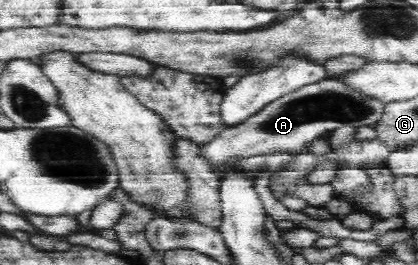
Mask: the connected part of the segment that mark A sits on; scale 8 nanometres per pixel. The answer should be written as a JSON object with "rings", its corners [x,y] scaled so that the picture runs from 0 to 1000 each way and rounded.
{"rings":[[[782,287],[656,377],[622,426],[589,453],[591,468],[581,460],[581,475],[545,483],[524,521],[481,551],[483,585],[519,630],[548,589],[593,592],[663,566],[720,566],[766,509],[823,472],[849,487],[864,475],[892,479],[916,445],[926,389],[923,377],[844,332],[813,298]]]}

